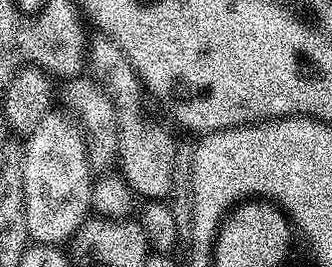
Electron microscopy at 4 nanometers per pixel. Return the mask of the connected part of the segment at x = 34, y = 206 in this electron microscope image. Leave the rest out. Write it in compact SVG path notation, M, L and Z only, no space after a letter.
M53 111L34 127L22 148L22 191L29 238L38 245L63 246L71 242L92 208L94 173L88 164L84 135L67 112Z

